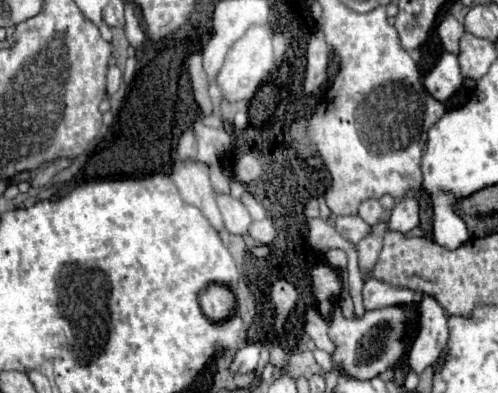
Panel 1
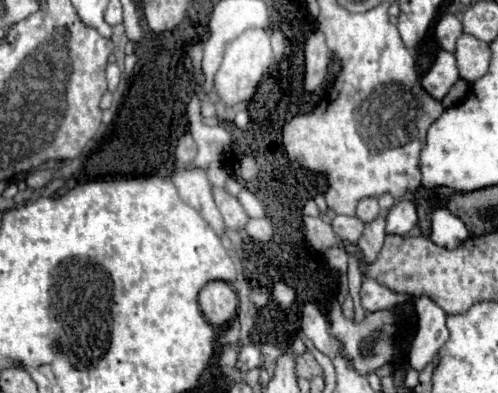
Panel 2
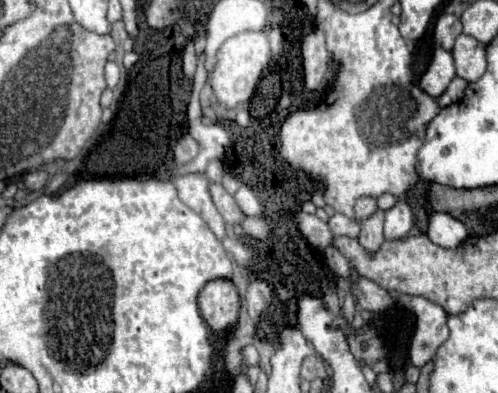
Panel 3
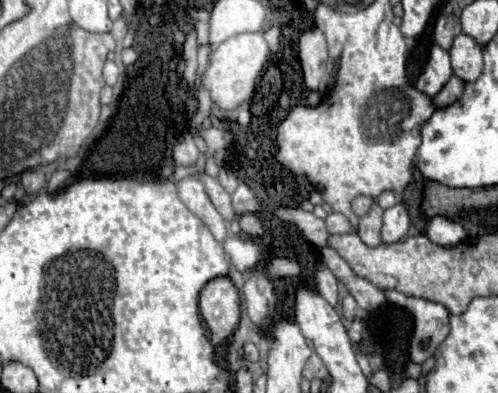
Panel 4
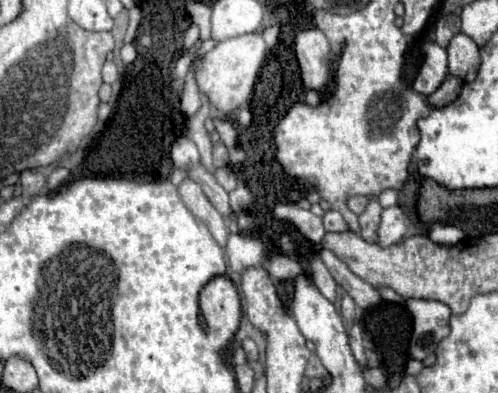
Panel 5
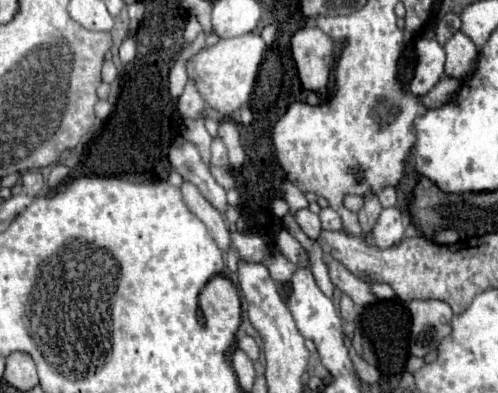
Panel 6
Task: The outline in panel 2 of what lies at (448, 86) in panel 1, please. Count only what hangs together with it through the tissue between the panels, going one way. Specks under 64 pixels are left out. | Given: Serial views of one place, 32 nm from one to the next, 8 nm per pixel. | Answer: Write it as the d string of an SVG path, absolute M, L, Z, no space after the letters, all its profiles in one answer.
M438 50L434 64L422 78L422 88L436 100L442 100L450 86L460 78L456 72L456 58L446 50Z

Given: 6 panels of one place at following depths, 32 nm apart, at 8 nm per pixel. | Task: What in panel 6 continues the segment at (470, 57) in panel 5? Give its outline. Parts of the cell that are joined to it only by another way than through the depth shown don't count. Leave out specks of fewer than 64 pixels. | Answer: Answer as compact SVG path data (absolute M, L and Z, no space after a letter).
M456 32L444 44L444 50L446 50L444 74L456 80L466 80L468 72L476 68L476 56L478 56L478 50L472 44L472 40L468 40L468 36L464 36L462 32Z

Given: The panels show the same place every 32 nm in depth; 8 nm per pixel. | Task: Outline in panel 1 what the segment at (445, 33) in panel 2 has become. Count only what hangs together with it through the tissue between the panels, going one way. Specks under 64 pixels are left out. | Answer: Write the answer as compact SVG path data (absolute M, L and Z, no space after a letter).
M448 14L448 16L444 16L444 18L442 18L442 22L438 24L436 32L438 32L438 38L440 38L440 42L442 42L444 50L448 50L448 52L456 54L456 52L458 52L460 36L464 34L464 26L462 26L454 16L450 16L450 14Z

